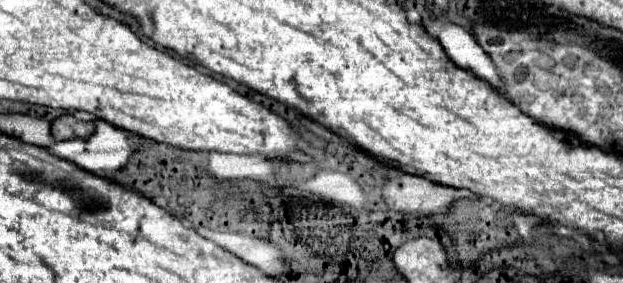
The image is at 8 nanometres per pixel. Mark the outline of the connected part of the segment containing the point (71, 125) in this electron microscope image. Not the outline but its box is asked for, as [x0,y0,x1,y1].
[52,115,94,141]

